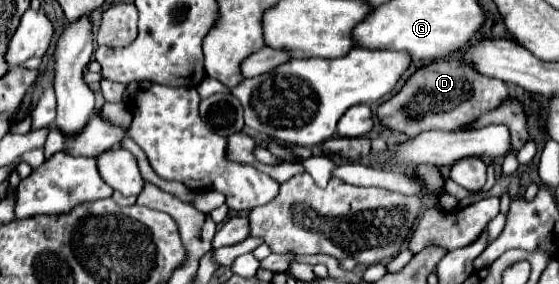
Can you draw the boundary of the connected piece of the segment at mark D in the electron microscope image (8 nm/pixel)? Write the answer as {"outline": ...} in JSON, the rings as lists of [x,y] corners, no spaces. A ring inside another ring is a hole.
{"outline":[[[458,60],[432,62],[428,66],[418,68],[406,80],[400,92],[396,92],[392,98],[388,98],[388,102],[378,106],[376,114],[380,122],[384,122],[390,128],[398,128],[400,132],[412,138],[432,128],[458,130],[468,122],[476,120],[480,114],[490,112],[492,108],[502,104],[504,98],[508,98],[508,90],[502,80],[480,76],[470,68],[462,68]],[[382,116],[386,116],[388,120],[382,120]]]}

